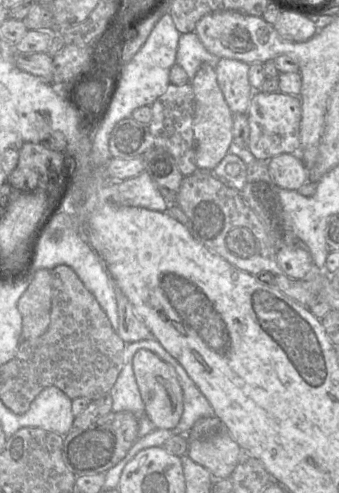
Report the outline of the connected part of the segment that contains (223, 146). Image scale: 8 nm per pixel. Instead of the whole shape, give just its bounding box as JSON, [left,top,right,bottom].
[191,63,234,170]

